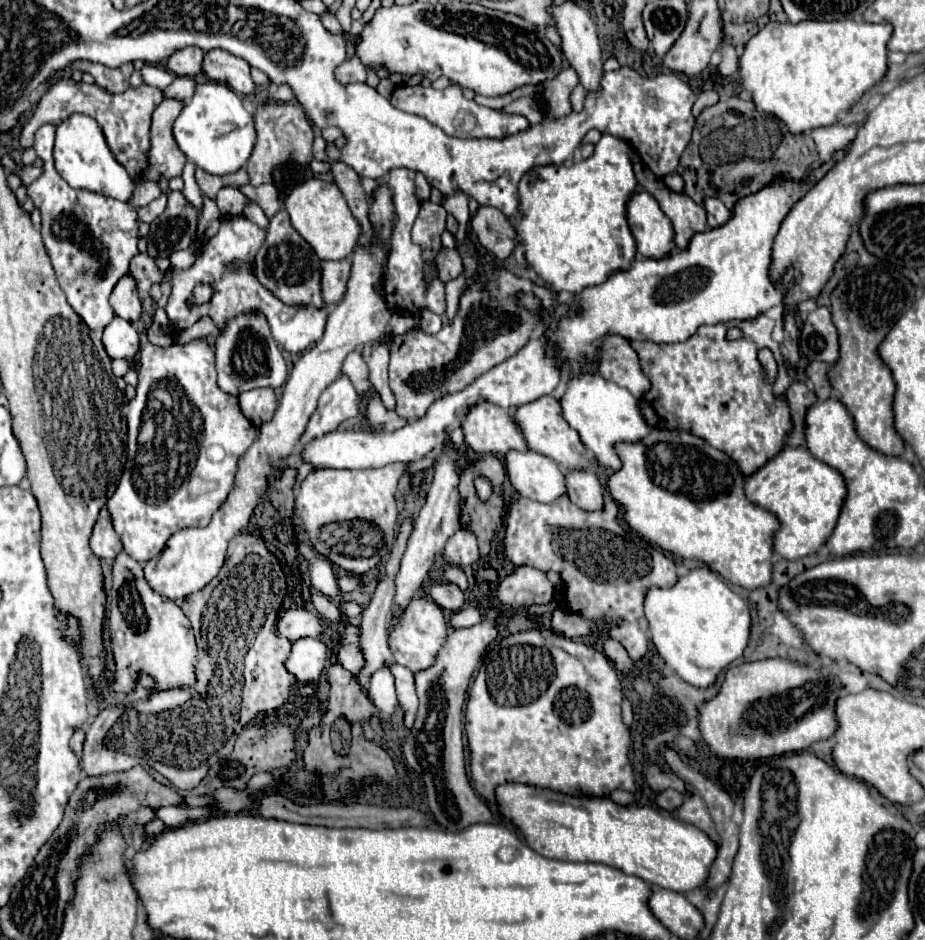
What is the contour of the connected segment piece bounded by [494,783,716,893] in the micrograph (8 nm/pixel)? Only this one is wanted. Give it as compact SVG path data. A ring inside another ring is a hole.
M502 783L496 785L496 803L500 813L510 819L524 835L526 843L544 857L564 859L564 861L596 861L620 869L628 875L640 877L642 881L672 889L678 893L702 887L708 877L708 867L716 857L716 845L694 825L686 825L664 811L638 805L618 805L610 797L592 797L592 795L570 795L538 785L524 783Z

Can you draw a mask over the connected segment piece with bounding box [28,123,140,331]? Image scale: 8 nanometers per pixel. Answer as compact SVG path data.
M42 125L36 135L34 135L34 149L38 153L38 157L44 159L44 171L42 175L28 187L28 195L32 197L34 205L40 209L42 215L42 239L46 245L46 251L52 259L54 271L58 275L60 287L64 289L68 303L72 305L72 309L84 319L84 323L90 329L104 329L112 319L114 319L114 309L108 303L108 297L114 289L114 285L118 283L118 279L122 275L126 275L130 271L130 259L138 253L138 207L134 207L130 201L120 201L120 199L112 199L108 195L102 193L92 193L86 189L74 189L70 187L60 173L56 173L54 161L52 161L52 149L54 149L54 125Z

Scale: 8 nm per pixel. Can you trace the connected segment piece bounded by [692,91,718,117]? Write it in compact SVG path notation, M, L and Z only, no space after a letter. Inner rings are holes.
M702 91L702 93L698 95L698 99L696 99L694 107L692 107L692 115L694 115L694 117L698 117L702 109L706 109L706 107L714 105L716 101L718 101L718 93L716 93L716 91Z

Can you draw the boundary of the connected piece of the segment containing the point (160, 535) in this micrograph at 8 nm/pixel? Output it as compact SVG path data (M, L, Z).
M192 339L184 345L172 343L170 347L158 347L148 341L140 349L136 371L136 395L130 399L126 415L128 459L118 489L108 499L108 509L124 551L146 563L164 549L166 539L178 529L208 525L210 517L234 489L238 461L258 439L260 431L244 417L238 397L218 387L214 351L206 339Z

